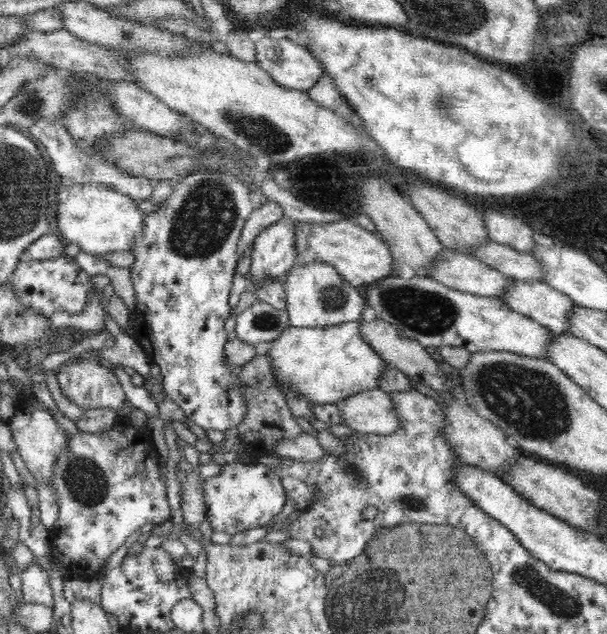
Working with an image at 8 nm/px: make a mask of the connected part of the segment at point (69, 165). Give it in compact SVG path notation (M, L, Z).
M43 119L43 121L37 121L27 133L33 135L45 147L55 171L61 177L61 181L102 183L122 195L127 195L133 200L150 199L151 193L153 193L154 181L143 176L133 177L121 171L115 165L101 159L101 156L91 155L91 153L79 149L69 134L68 129L63 127L61 120L50 121L49 119Z

